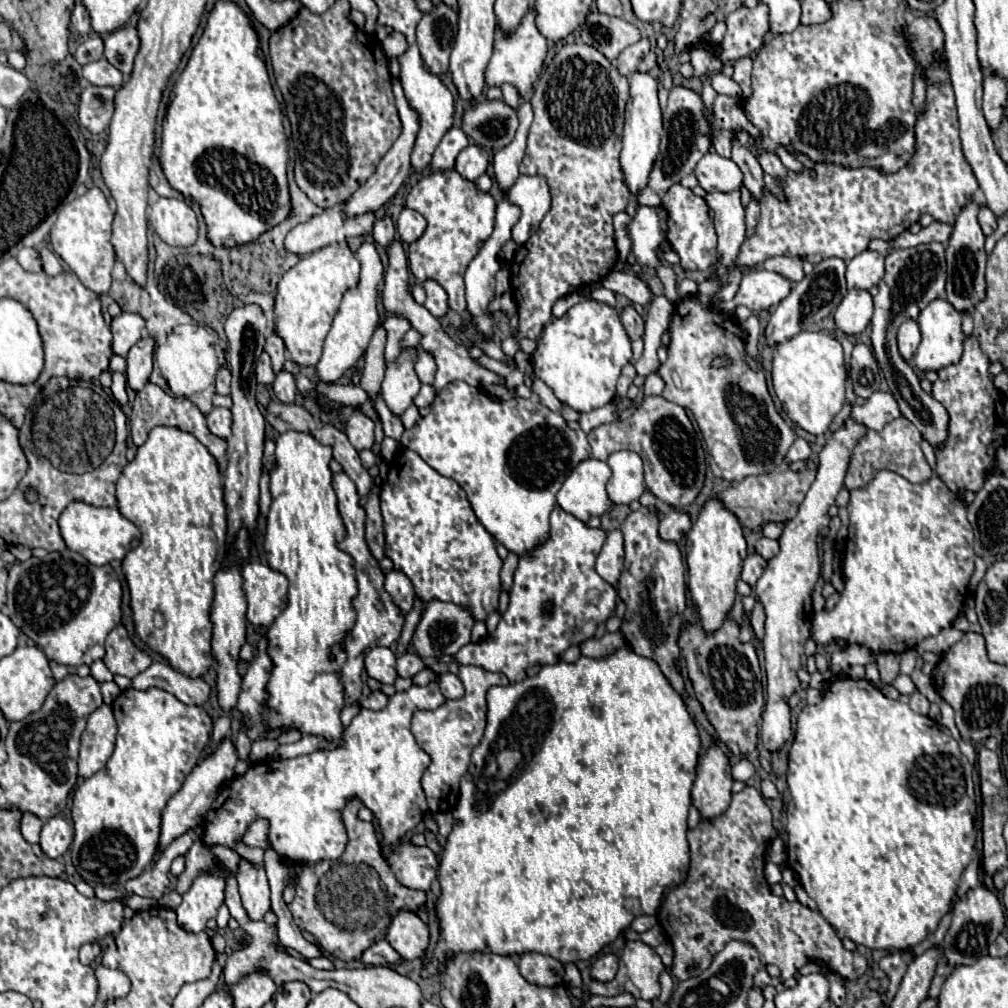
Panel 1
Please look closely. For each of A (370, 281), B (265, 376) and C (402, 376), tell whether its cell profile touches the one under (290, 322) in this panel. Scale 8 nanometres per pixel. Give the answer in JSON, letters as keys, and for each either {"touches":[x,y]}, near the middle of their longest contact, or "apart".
{"A":{"touches":[339,306]},"B":"apart","C":"apart"}

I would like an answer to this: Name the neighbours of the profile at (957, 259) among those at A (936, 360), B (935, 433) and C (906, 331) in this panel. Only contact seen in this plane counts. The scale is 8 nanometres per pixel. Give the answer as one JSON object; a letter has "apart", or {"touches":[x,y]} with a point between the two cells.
{"A":{"touches":[952,305]},"B":{"touches":[946,271]},"C":"apart"}

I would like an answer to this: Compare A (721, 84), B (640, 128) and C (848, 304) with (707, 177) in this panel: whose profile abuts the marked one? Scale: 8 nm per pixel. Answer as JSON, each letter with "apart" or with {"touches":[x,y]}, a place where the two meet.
{"A":"apart","B":"apart","C":"apart"}

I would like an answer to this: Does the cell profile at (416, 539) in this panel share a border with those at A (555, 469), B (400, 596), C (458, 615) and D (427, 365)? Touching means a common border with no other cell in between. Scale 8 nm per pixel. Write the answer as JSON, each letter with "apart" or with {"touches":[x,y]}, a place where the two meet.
{"A":{"touches":[458,484]},"B":{"touches":[408,578]},"C":{"touches":[455,605]},"D":"apart"}

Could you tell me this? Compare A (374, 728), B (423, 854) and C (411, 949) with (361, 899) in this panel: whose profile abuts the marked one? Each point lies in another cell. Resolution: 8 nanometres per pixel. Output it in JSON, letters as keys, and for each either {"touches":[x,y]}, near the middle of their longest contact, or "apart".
{"A":{"touches":[345,833]},"B":{"touches":[399,881]},"C":{"touches":[392,917]}}

